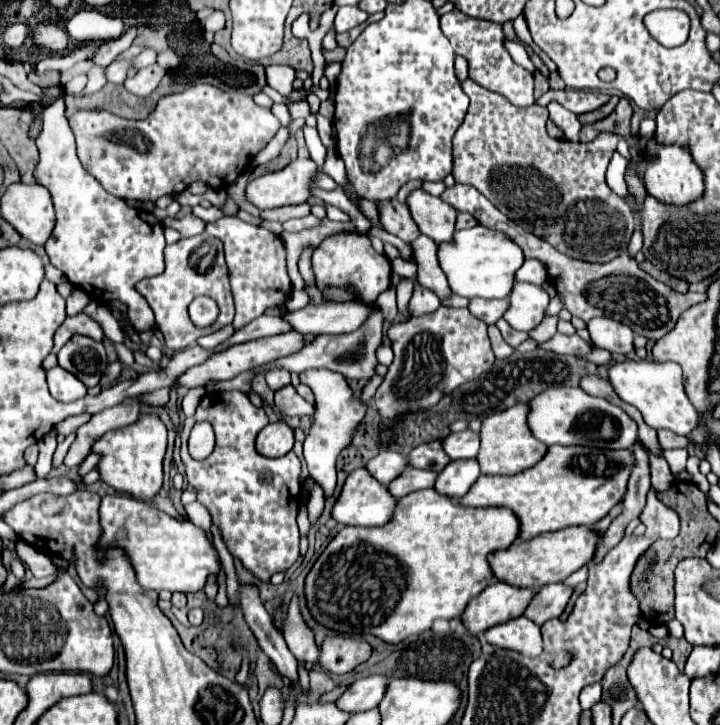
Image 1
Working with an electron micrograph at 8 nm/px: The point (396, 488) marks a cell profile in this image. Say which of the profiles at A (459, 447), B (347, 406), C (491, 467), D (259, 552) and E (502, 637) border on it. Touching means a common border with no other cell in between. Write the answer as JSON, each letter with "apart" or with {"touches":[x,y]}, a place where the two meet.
{"A":"apart","B":"apart","C":"apart","D":"apart","E":"apart"}

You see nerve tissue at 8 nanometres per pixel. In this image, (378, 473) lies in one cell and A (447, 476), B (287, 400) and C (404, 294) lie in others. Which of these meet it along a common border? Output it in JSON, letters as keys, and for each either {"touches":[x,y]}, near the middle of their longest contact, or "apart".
{"A":"apart","B":"apart","C":"apart"}

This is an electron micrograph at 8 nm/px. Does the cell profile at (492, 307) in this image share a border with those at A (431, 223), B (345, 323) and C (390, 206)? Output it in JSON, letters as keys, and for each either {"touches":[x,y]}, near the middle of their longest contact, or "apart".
{"A":"apart","B":"apart","C":"apart"}

